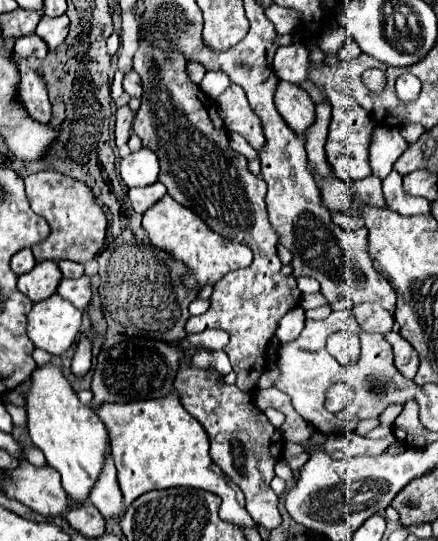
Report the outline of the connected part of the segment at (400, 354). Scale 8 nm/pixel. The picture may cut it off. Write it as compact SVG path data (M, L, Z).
M387 332L385 338L393 346L397 370L403 372L407 378L413 378L417 372L417 366L419 366L419 356L417 356L415 348L409 342L405 342L405 338L399 332Z

